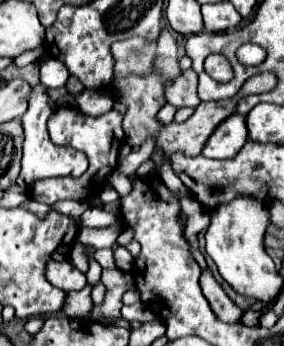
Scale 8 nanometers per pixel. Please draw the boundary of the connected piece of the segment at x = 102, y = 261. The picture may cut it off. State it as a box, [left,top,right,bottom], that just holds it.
[95,249,115,267]

